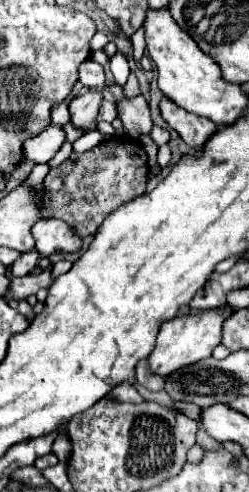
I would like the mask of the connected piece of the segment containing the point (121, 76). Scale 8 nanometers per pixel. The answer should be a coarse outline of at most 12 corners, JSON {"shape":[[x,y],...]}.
{"shape":[[123,54],[109,62],[115,84],[121,88],[129,78],[129,64]]}

